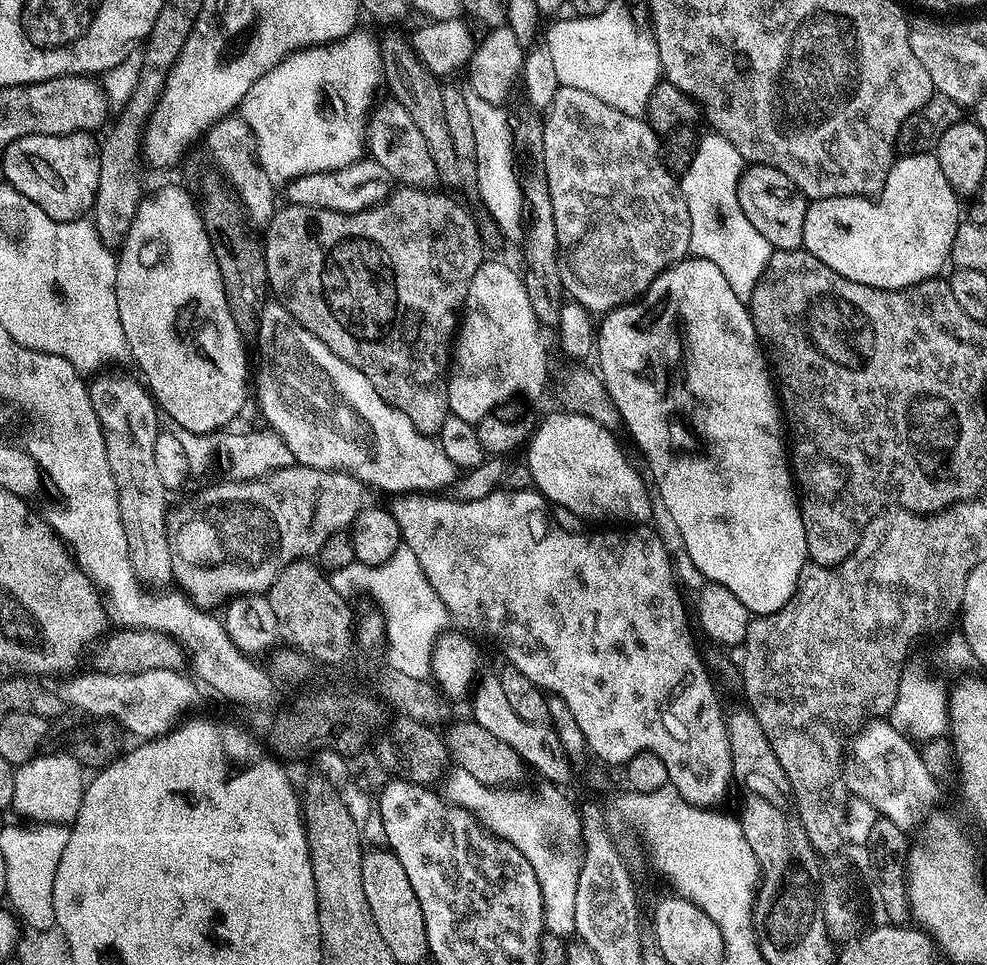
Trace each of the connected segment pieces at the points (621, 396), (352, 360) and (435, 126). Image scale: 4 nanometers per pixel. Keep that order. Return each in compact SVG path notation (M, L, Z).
M685 258L677 264L671 264L659 272L649 282L642 295L611 312L599 321L598 335L594 349L595 359L600 359L598 372L609 390L610 398L617 407L623 427L628 427L634 443L640 447L644 460L648 463L648 472L656 483L656 492L684 543L684 552L688 560L701 572L705 581L726 586L731 590L742 606L746 606L758 616L776 612L796 592L796 583L802 574L805 564L809 563L806 550L806 526L802 526L798 488L794 483L790 467L790 452L786 447L786 432L782 427L782 405L778 399L778 388L774 383L773 373L766 359L766 353L752 325L752 316L748 313L745 301L730 290L726 274L709 260Z
M396 186L388 193L381 204L375 204L373 208L367 208L361 212L335 212L334 210L322 210L314 206L294 206L285 203L277 207L272 213L262 232L264 245L264 257L266 258L266 274L271 295L281 306L293 316L299 324L306 326L314 338L326 342L342 362L354 366L354 370L362 370L366 378L370 378L370 386L382 394L382 398L390 406L402 410L410 422L420 432L427 436L435 437L442 430L442 422L446 422L448 411L448 374L450 371L450 353L454 347L454 337L458 331L458 321L462 316L462 309L470 282L474 274L483 266L486 253L486 241L480 236L480 226L477 217L472 217L460 204L455 204L448 196L440 192L432 192L428 188L411 188L409 186Z
M388 30L384 41L379 41L379 63L382 65L382 80L388 83L391 99L406 106L406 114L414 118L414 126L422 133L422 138L430 149L430 158L434 158L434 166L439 183L452 184L456 175L462 170L458 160L457 151L454 150L453 139L450 138L449 127L446 126L445 108L442 106L442 84L433 73L429 72L419 60L416 59L409 43L399 36L399 31Z

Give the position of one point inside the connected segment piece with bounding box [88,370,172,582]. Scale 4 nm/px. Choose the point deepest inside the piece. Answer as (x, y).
(126, 411)

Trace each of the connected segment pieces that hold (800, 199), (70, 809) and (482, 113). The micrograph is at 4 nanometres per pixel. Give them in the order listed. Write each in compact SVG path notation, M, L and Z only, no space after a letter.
M753 164L745 167L740 176L738 186L738 202L742 206L742 214L750 218L750 226L772 244L773 249L794 250L804 243L804 223L809 201L782 174L782 170L774 170L774 166Z
M67 751L52 752L49 756L44 755L38 754L33 760L28 760L17 767L16 777L14 778L14 802L11 811L13 813L17 812L20 815L17 817L28 822L71 825L82 806L82 798L86 787L86 769Z
M472 98L468 101L473 118L474 139L477 142L478 165L480 164L480 198L488 206L487 215L496 224L497 233L519 237L522 232L522 192L514 171L512 124L503 107Z

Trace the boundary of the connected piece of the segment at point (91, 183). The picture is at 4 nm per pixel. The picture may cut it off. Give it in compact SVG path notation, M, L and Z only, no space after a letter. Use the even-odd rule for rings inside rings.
M91 132L65 136L18 138L2 153L4 177L10 187L34 202L55 220L87 217L96 201L100 173L100 145Z

